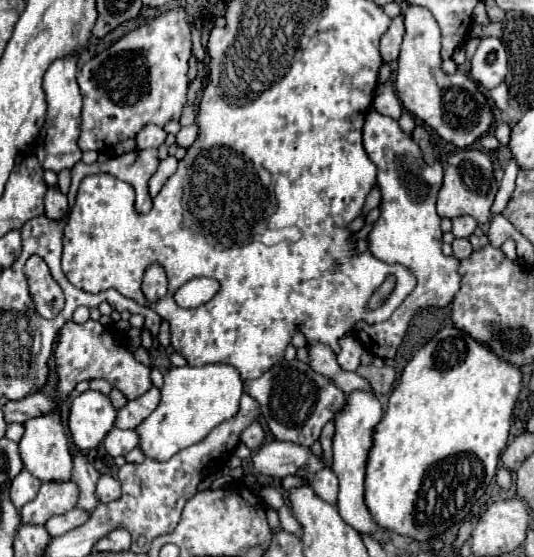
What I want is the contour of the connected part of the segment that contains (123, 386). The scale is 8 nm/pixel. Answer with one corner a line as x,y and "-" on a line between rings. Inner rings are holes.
93,319
79,325
67,321
59,331
55,357
57,357
57,403
65,401
79,381
105,379
111,383
111,387
121,391
127,397
127,401
141,397
153,387
149,369
133,357
133,353
125,347
125,341
113,329

